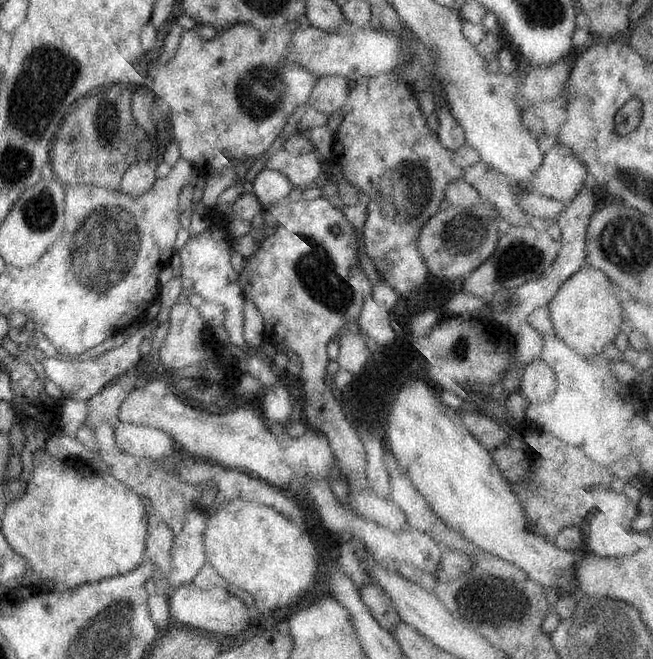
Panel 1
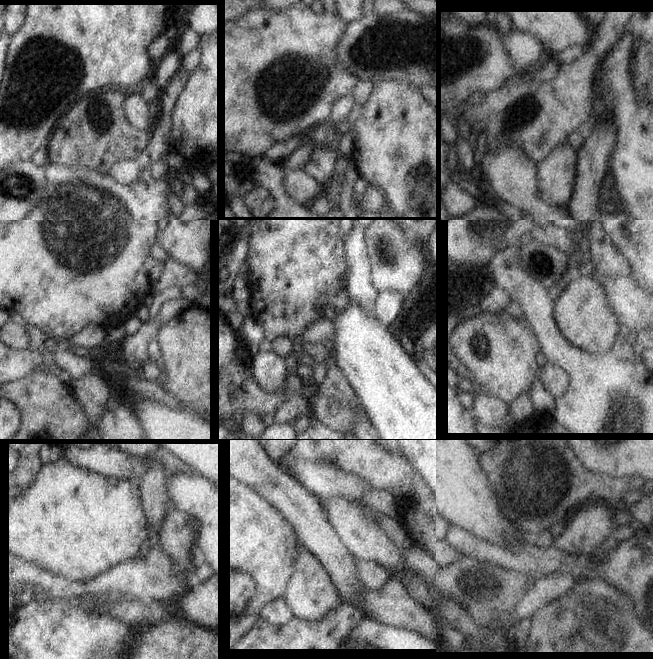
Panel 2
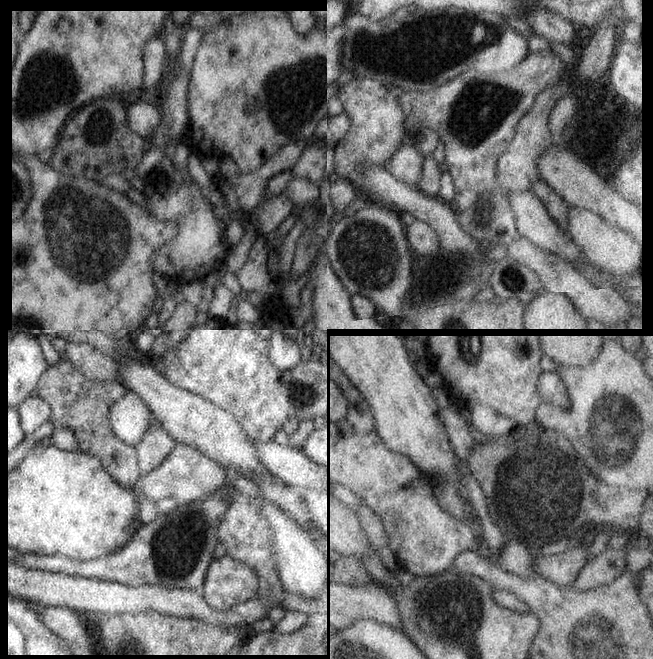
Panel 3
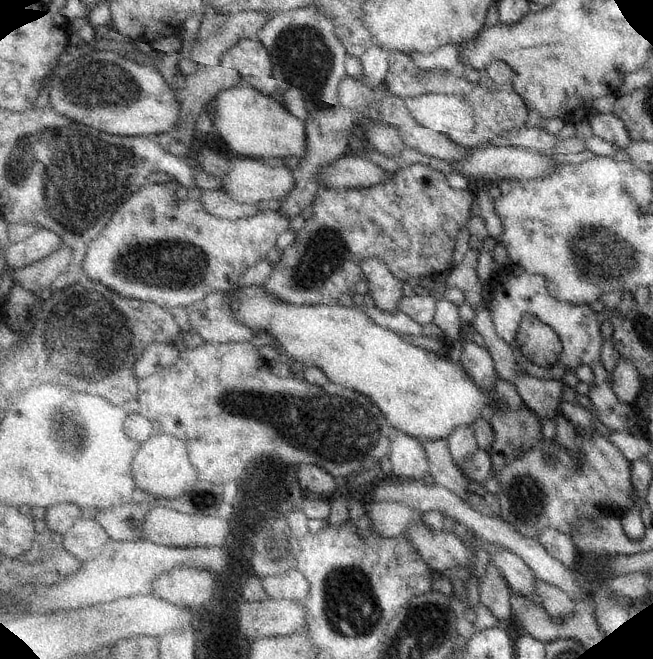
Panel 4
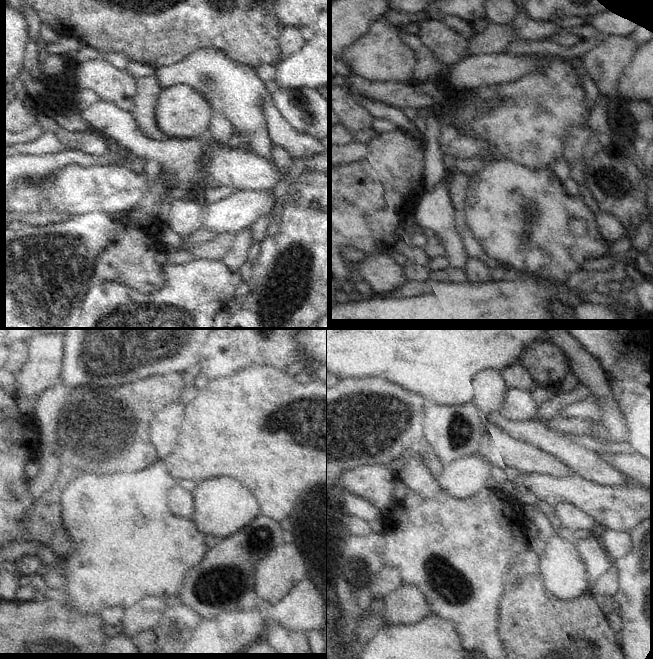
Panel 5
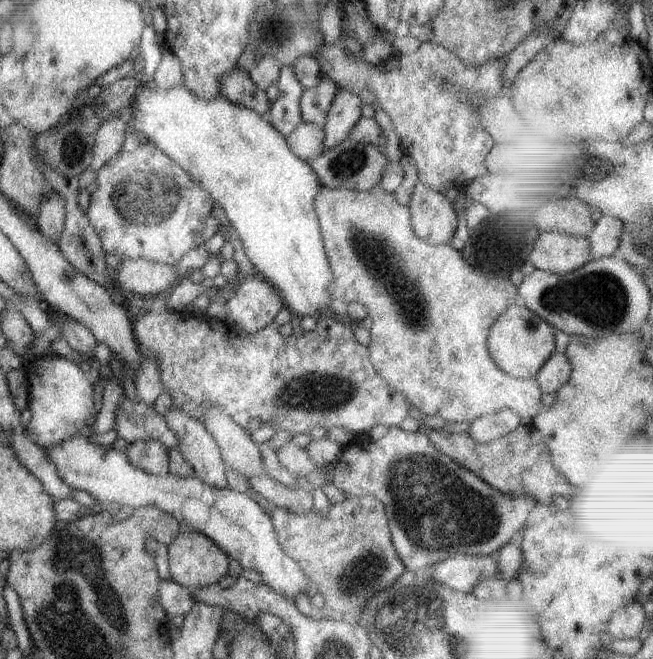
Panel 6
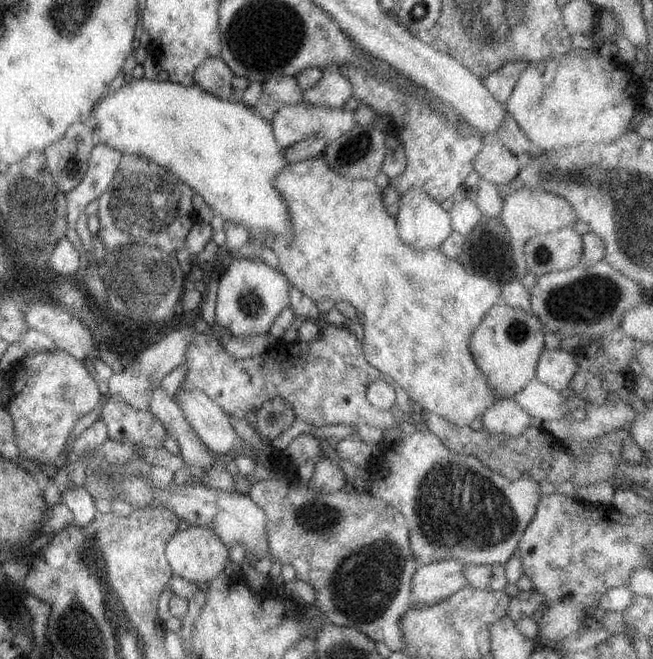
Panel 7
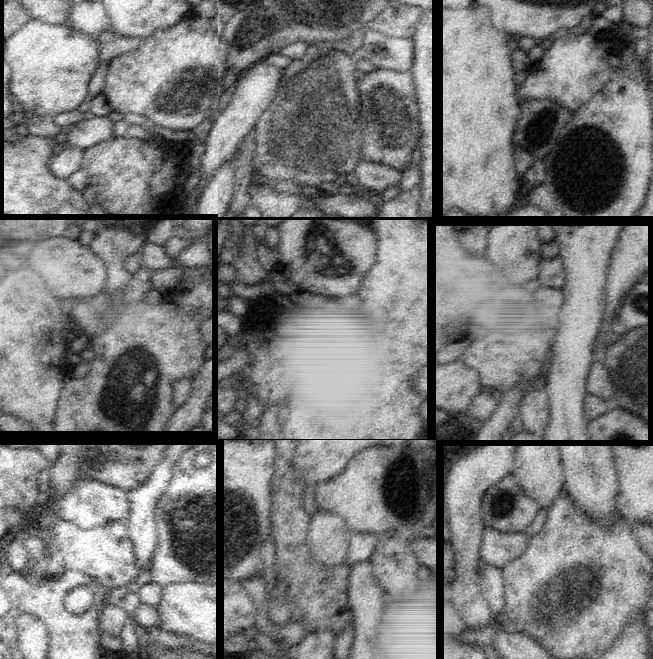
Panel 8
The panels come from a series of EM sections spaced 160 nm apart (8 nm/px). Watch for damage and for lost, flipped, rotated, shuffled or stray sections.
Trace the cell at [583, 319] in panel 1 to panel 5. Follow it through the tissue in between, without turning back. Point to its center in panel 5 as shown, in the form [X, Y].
[223, 505]

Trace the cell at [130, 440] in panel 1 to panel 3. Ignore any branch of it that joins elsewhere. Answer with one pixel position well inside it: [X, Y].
[130, 418]

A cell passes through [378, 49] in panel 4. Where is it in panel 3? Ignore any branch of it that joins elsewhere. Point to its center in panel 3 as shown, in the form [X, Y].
[188, 476]

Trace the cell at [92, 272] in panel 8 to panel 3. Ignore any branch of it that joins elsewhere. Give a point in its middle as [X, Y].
[228, 583]

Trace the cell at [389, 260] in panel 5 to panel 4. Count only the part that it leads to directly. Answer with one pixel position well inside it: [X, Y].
[385, 290]

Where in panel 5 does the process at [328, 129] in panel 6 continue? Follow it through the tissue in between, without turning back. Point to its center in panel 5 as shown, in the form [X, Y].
[519, 456]

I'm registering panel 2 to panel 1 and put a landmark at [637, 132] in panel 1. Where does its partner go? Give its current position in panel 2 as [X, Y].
[640, 148]

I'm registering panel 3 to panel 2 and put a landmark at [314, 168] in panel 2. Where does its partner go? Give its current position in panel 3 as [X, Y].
[312, 182]

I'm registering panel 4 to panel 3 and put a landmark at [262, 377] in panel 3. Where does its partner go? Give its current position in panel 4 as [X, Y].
[364, 239]

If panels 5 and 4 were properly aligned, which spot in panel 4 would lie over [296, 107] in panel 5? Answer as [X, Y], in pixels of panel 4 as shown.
[368, 104]

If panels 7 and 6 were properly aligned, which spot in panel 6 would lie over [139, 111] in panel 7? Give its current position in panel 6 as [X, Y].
[142, 105]

